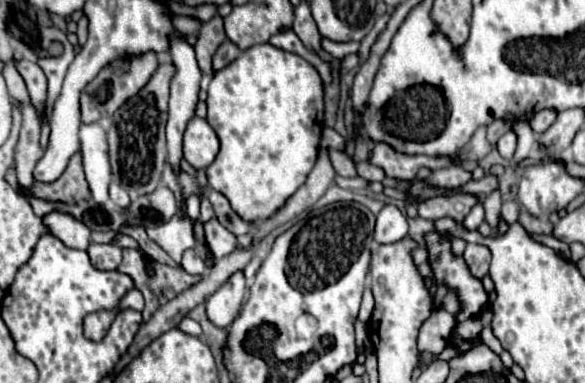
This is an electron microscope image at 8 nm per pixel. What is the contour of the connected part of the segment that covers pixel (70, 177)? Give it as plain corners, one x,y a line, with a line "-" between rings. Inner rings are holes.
76,153
66,171
54,181
54,183
38,183
34,181
30,187
20,187
20,191
24,195
32,195
38,199
46,199
46,201
62,201
62,203
70,203
76,205
84,199
90,197
90,189
82,171
82,155

